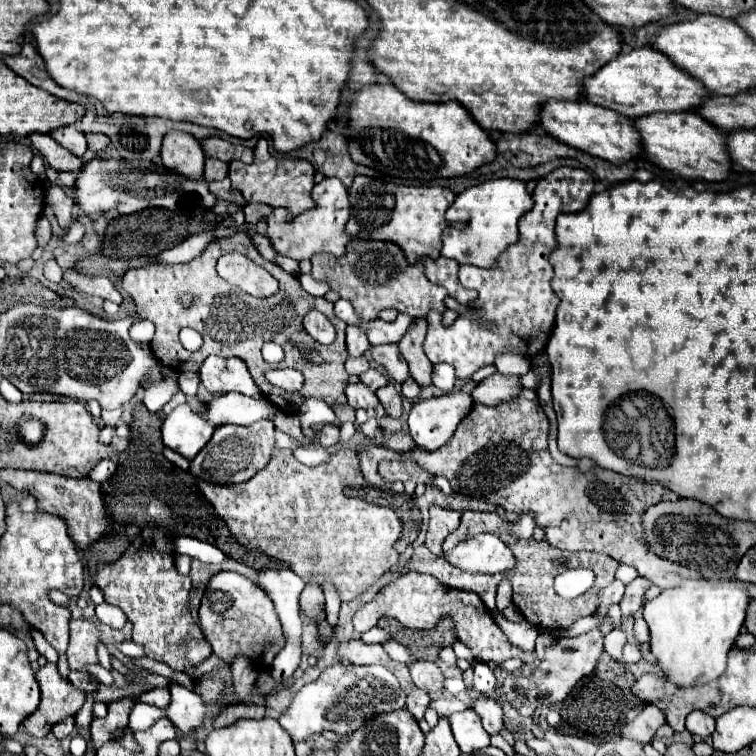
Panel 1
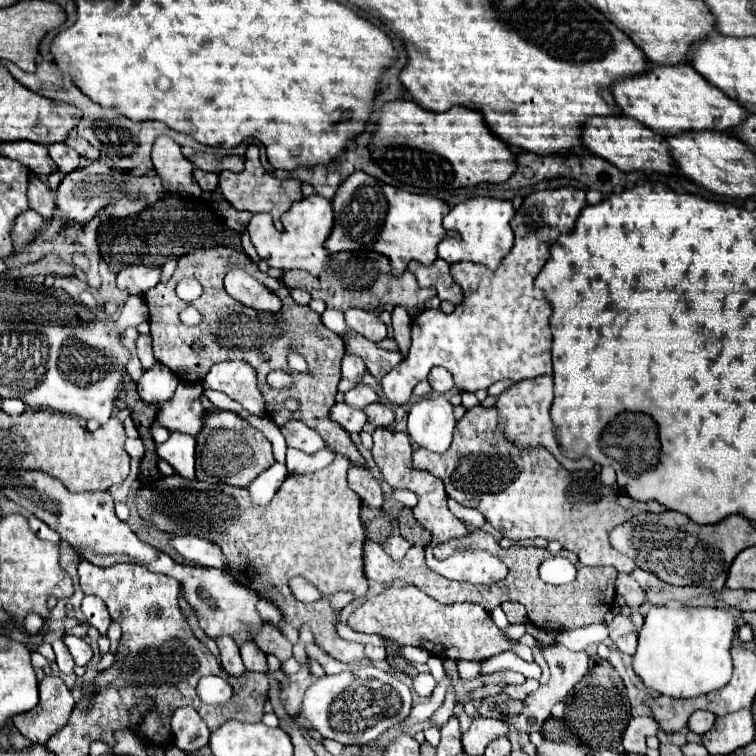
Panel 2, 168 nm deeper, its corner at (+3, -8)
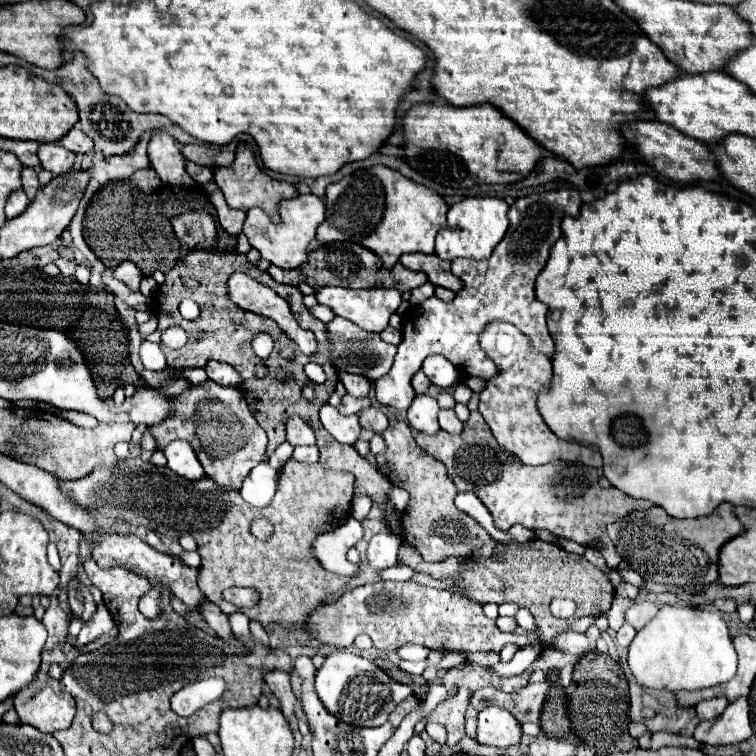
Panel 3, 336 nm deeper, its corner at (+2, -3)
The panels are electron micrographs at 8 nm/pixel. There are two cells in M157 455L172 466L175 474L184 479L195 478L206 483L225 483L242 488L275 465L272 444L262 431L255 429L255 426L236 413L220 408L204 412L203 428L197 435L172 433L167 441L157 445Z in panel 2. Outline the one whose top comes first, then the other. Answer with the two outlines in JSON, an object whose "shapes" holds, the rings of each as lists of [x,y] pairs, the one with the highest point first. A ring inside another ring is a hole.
{"shapes":[[[[206,410],[203,428],[195,435],[195,479],[206,483],[225,483],[245,488],[257,475],[275,465],[273,447],[262,431],[255,429],[232,411]]],[[[174,432],[167,441],[157,445],[157,455],[172,466],[175,474],[192,480],[195,478],[195,447],[195,436]]]]}

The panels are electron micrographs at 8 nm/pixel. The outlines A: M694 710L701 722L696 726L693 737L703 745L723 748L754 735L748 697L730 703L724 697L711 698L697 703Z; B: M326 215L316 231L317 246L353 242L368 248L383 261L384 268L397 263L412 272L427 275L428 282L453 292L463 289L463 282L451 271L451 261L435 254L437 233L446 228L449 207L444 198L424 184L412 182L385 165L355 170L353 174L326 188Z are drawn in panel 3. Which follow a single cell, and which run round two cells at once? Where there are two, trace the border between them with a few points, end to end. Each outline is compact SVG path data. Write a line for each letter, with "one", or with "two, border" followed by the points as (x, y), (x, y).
A: two, border (730, 703), (715, 719), (701, 721)
B: two, border (434, 253), (405, 253), (398, 259), (399, 262)

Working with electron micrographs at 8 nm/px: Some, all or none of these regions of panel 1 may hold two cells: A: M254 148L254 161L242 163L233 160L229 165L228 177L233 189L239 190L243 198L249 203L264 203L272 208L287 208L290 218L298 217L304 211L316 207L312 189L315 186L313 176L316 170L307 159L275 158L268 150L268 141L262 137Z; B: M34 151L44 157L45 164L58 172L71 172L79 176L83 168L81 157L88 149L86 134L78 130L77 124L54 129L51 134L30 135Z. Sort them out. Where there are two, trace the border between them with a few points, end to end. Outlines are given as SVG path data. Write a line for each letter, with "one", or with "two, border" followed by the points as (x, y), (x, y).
A: one
B: two, border (51, 134), (50, 136), (56, 142), (80, 158)

